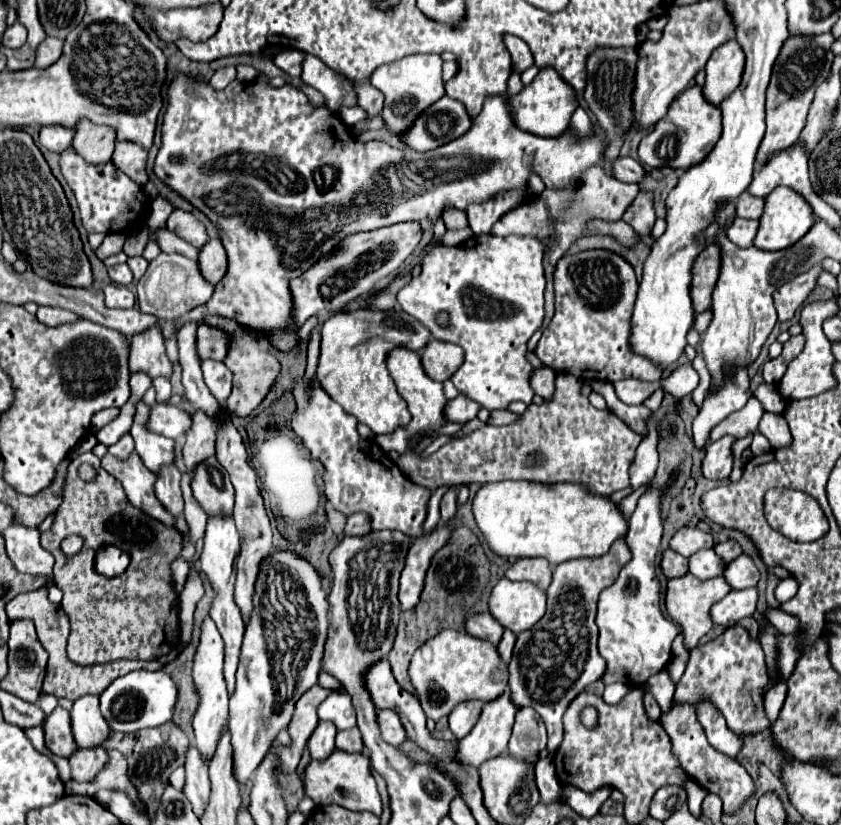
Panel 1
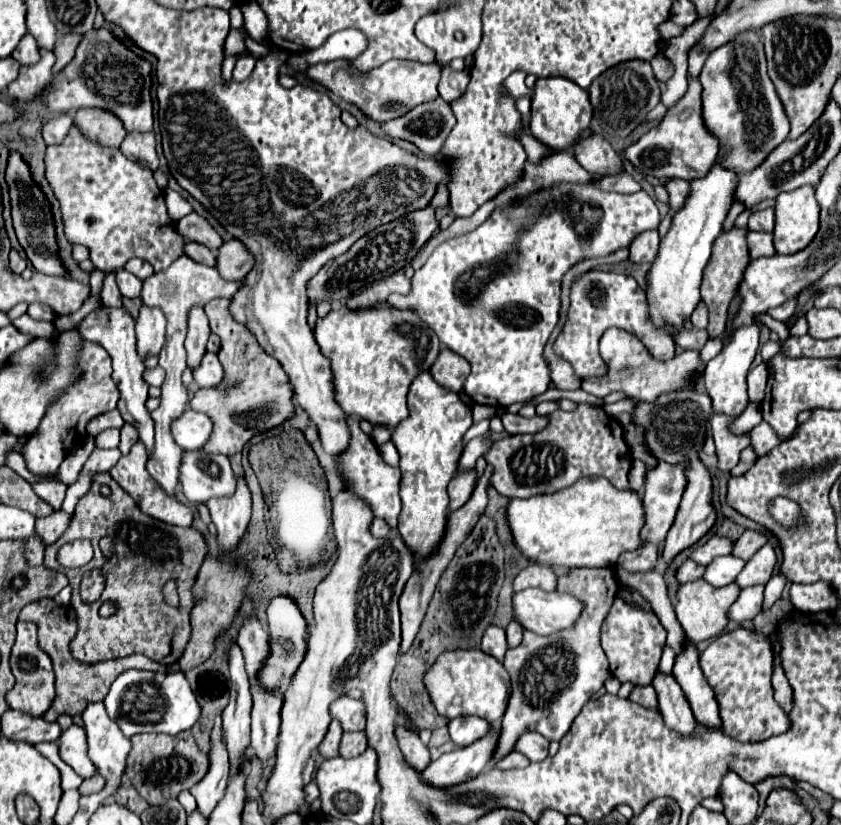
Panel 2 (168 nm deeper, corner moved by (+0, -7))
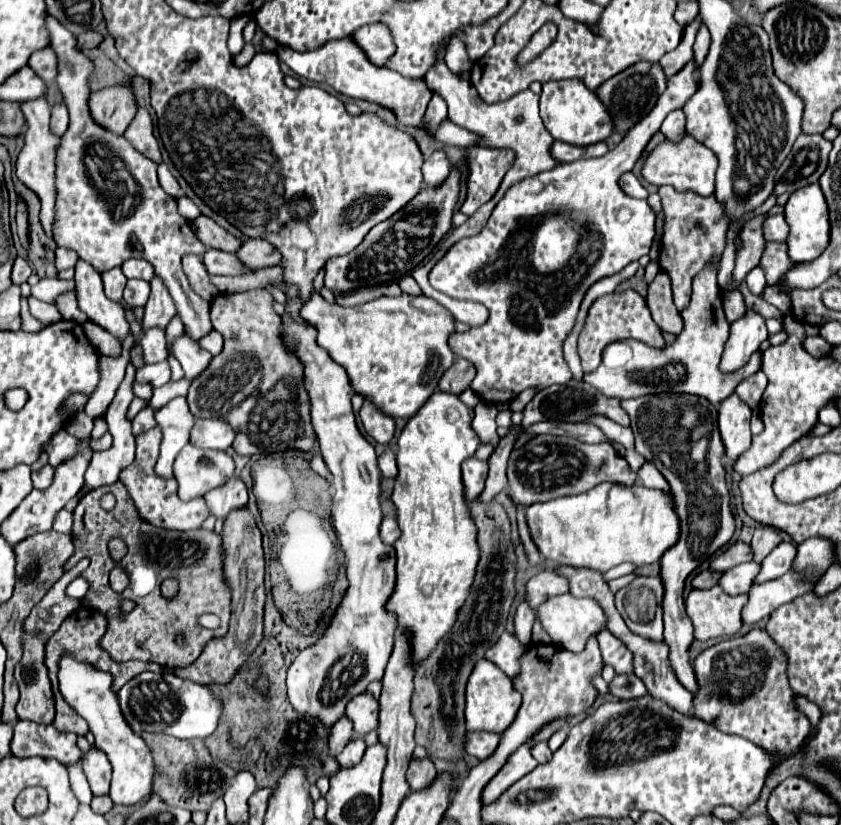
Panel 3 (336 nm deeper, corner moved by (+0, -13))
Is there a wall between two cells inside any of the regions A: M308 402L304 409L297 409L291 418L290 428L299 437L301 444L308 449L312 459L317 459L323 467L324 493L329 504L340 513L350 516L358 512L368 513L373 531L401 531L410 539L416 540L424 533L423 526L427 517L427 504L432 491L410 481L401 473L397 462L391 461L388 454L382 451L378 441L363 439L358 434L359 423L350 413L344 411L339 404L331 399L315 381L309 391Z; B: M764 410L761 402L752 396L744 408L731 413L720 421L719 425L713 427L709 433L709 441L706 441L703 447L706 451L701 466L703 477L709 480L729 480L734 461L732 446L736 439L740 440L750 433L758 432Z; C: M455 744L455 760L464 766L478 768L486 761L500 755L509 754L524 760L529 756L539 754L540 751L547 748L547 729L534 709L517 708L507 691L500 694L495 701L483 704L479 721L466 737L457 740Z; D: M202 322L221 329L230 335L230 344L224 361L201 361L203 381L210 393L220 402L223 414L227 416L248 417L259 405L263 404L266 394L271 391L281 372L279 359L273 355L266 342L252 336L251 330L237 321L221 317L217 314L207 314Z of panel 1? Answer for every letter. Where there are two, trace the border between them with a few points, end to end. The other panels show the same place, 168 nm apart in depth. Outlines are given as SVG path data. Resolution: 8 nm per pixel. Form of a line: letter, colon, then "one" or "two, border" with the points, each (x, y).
A: one
B: two, border (736, 438), (733, 435), (721, 436), (705, 450)
C: two, border (518, 708), (515, 712), (507, 741), (509, 753)
D: two, border (223, 362), (232, 374), (231, 391), (223, 404)

